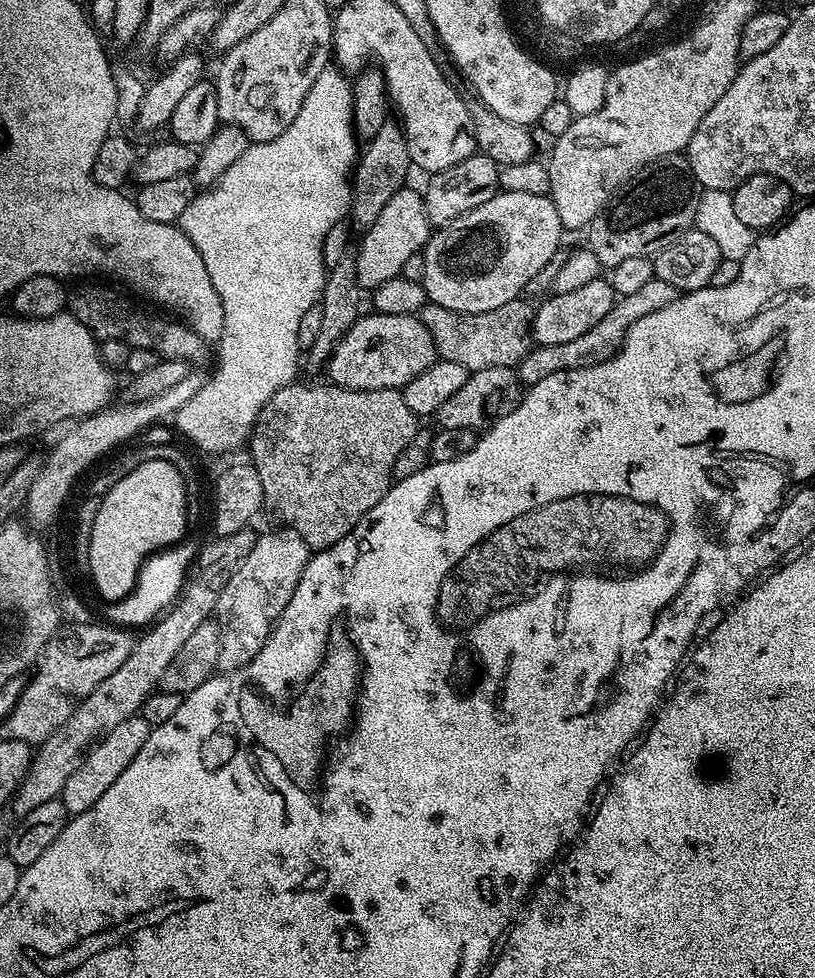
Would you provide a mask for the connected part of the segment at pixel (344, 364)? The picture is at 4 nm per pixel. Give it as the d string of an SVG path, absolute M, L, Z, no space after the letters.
M377 311L371 315L361 315L354 326L346 330L342 342L338 342L326 365L327 379L339 388L363 392L383 388L402 390L410 381L418 378L422 370L436 363L438 357L434 338L430 338L430 330L426 330L419 315L403 316Z

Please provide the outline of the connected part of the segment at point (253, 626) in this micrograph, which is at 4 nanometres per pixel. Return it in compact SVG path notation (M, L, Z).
M284 532L257 535L250 554L246 554L242 566L238 566L230 582L226 582L214 613L225 641L245 636L252 646L265 644L282 610L286 610L286 602L294 598L302 570L308 564L310 549L302 537Z

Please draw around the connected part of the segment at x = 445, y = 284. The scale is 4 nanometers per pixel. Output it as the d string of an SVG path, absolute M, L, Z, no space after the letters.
M497 192L490 202L482 202L482 206L437 227L429 235L423 251L425 297L433 304L446 306L446 310L462 314L482 314L506 306L506 302L517 299L525 291L530 278L562 248L560 224L562 228L562 217L551 196Z

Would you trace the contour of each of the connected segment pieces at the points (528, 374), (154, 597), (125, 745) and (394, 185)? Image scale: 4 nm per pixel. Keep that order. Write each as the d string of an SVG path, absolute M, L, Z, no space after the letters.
M652 286L641 295L619 297L616 307L610 314L606 314L606 318L602 318L602 322L595 324L591 330L586 330L586 334L580 335L579 338L562 342L562 346L533 347L518 365L521 385L531 386L542 382L542 378L547 378L550 374L558 374L575 368L589 368L615 356L617 347L623 344L624 335L627 334L628 327L636 320L636 317L653 308L661 307L662 299L660 300L659 290L661 291L659 287Z
M186 540L178 545L173 545L171 548L161 549L149 556L140 565L139 578L136 580L132 592L126 598L113 601L107 605L107 621L126 628L142 625L142 627L145 627L153 623L181 595L187 573L192 564L195 563L197 551L197 544Z
M140 714L131 716L126 718L126 722L118 722L118 726L114 726L114 730L107 732L88 751L87 756L78 766L78 770L74 770L74 774L70 774L70 779L66 781L66 786L62 786L58 797L72 816L90 810L90 806L94 806L94 802L98 802L98 798L102 798L102 794L106 794L106 790L110 790L110 786L114 786L114 782L122 774L122 770L126 770L126 766L130 766L130 762L134 762L134 758L138 758L138 750L142 750L142 746L146 746L146 738L150 738L152 729L153 727Z
M389 118L374 134L372 140L367 141L368 148L359 153L358 163L354 168L352 181L352 206L350 209L350 220L353 225L357 224L360 230L369 228L378 218L380 211L398 194L400 188L405 187L408 171L413 171L414 165L410 158L410 150L406 146L403 127L399 123L395 124L395 119Z

